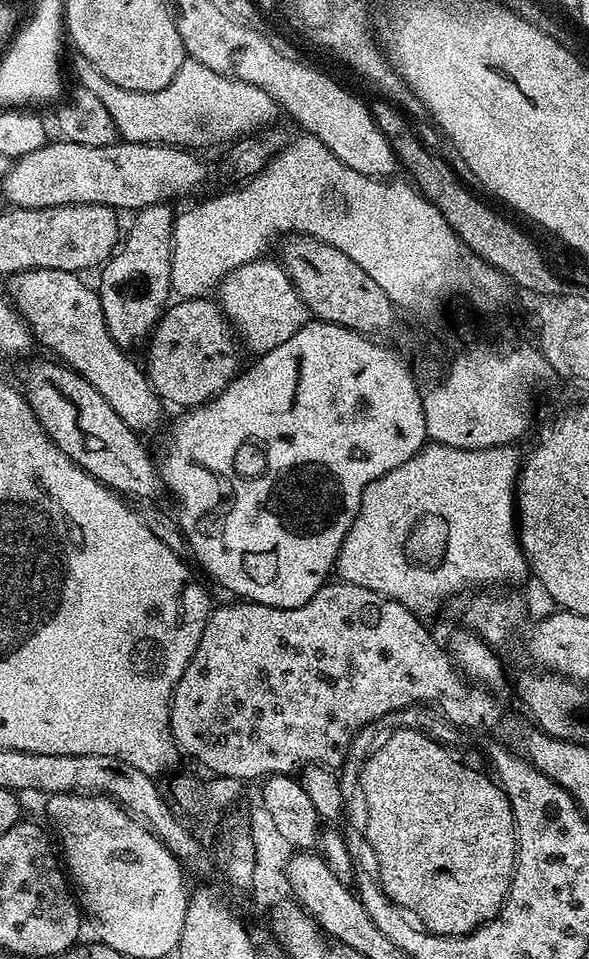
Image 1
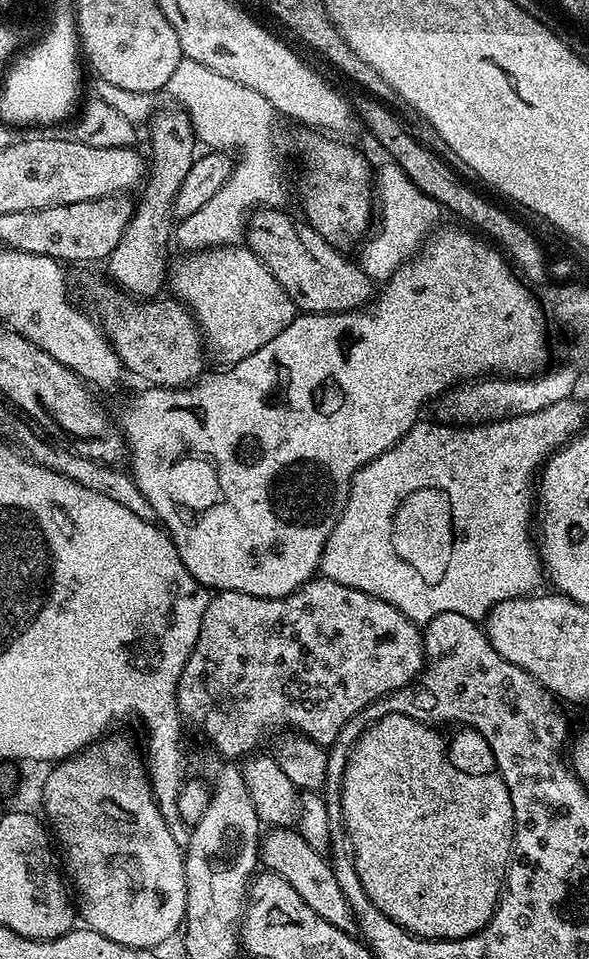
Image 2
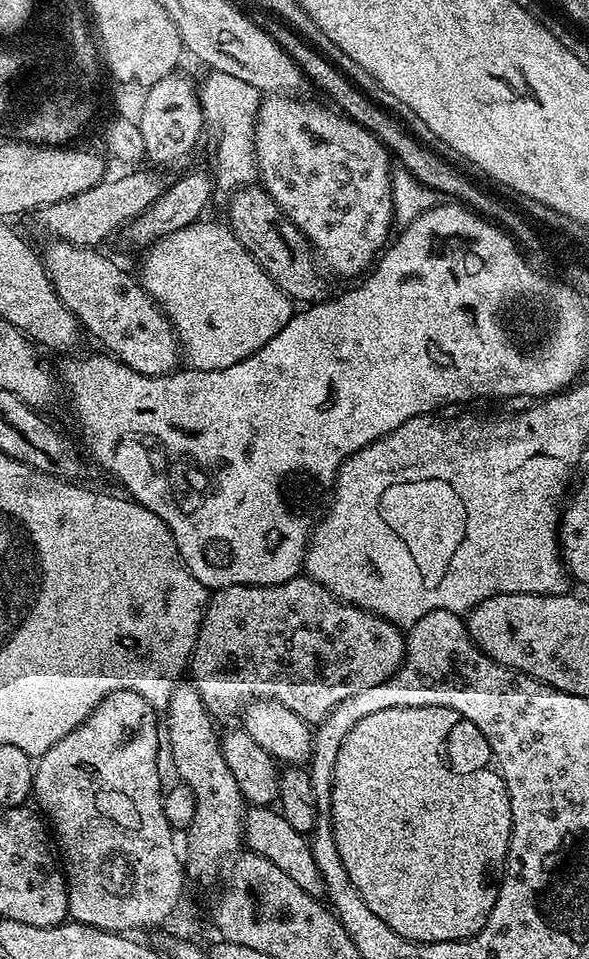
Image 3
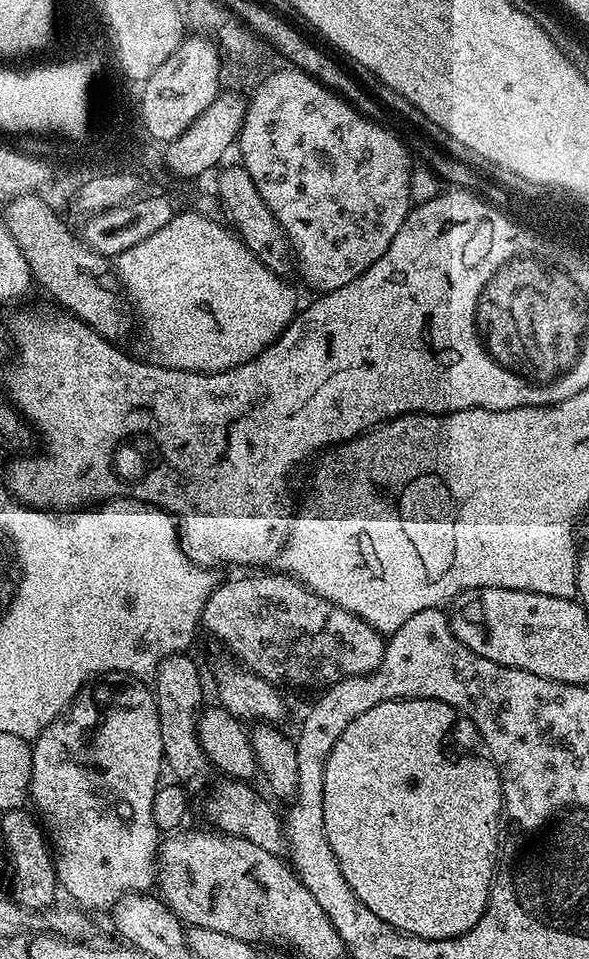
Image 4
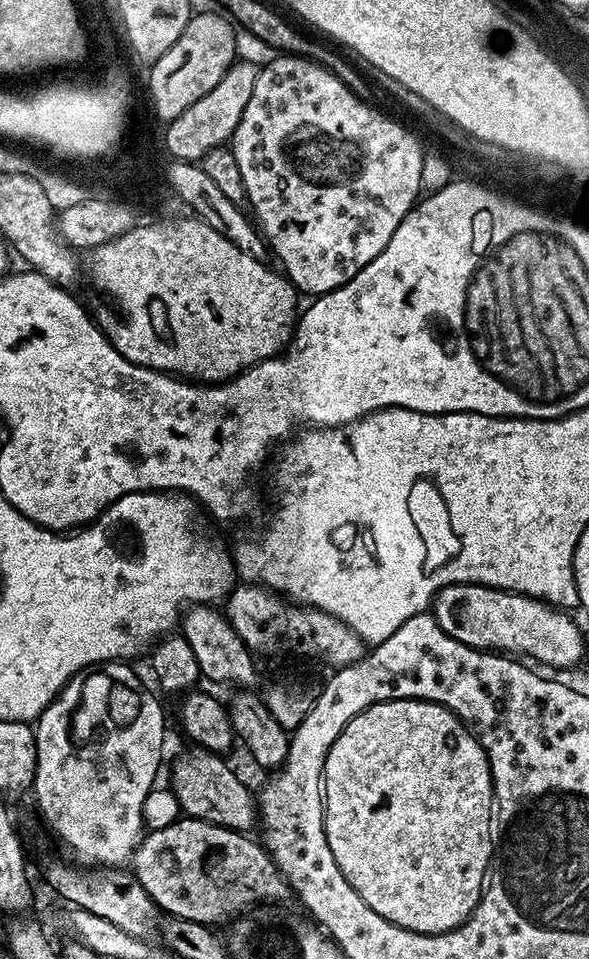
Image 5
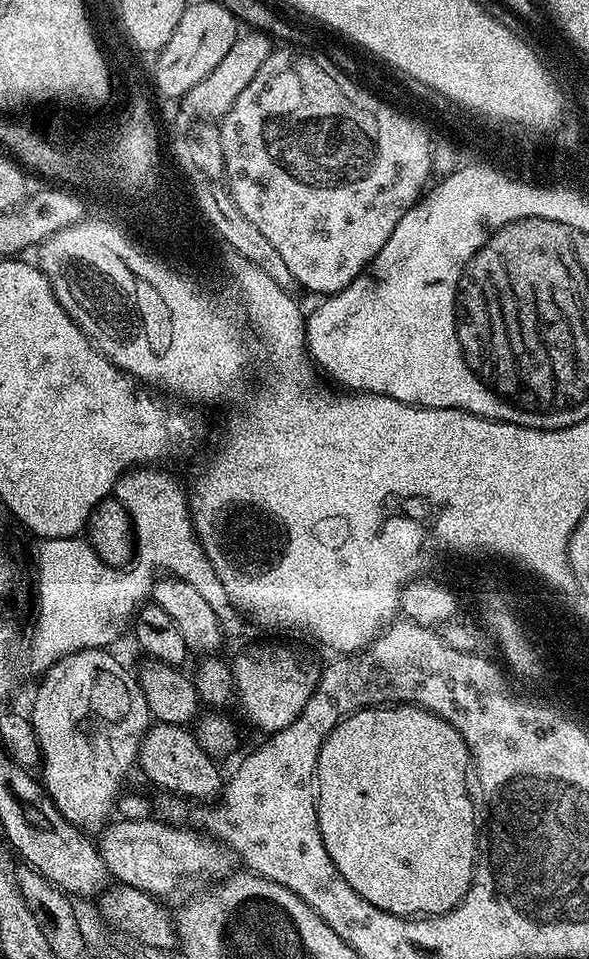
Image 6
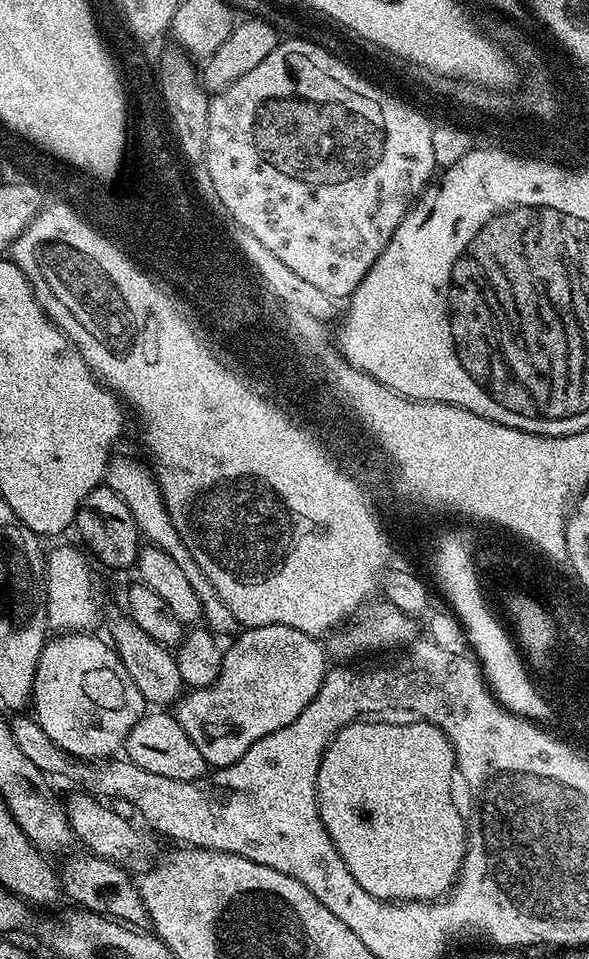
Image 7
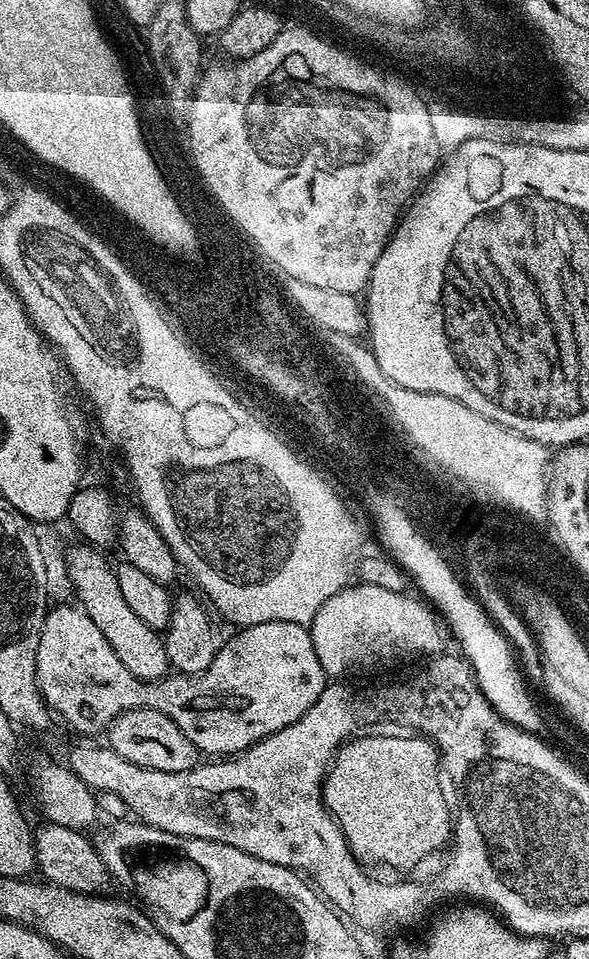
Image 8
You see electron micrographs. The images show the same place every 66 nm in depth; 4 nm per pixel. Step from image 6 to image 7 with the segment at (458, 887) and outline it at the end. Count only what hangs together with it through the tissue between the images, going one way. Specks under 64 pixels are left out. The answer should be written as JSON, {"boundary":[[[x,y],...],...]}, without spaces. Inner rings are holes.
{"boundary":[[[361,718],[341,728],[329,740],[316,775],[316,804],[320,808],[320,821],[324,823],[324,829],[328,831],[328,836],[334,842],[342,862],[346,862],[350,874],[354,874],[354,882],[358,882],[358,886],[362,886],[366,894],[374,894],[374,898],[393,902],[431,902],[447,896],[452,891],[452,885],[460,875],[460,867],[468,849],[466,816],[465,813],[460,813],[460,808],[452,797],[452,776],[454,780],[456,775],[456,755],[452,749],[452,743],[448,741],[446,734],[442,734],[438,726],[427,724],[425,720],[388,725],[376,723],[369,718]]]}

